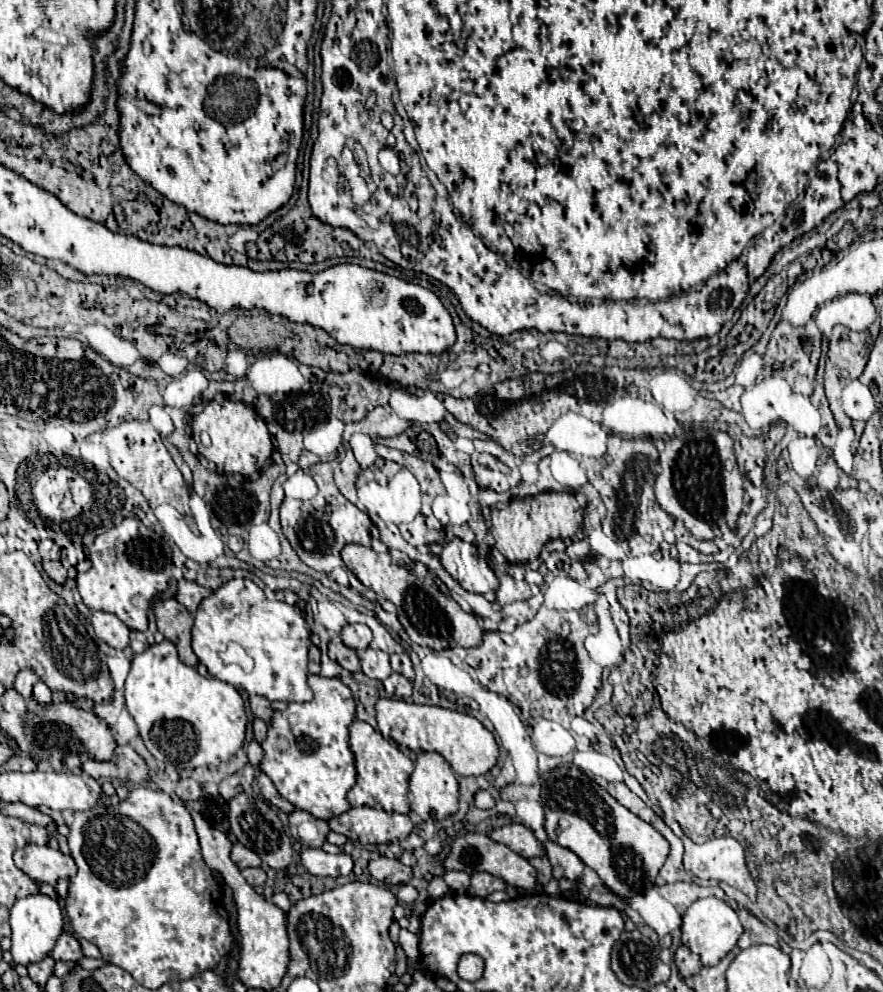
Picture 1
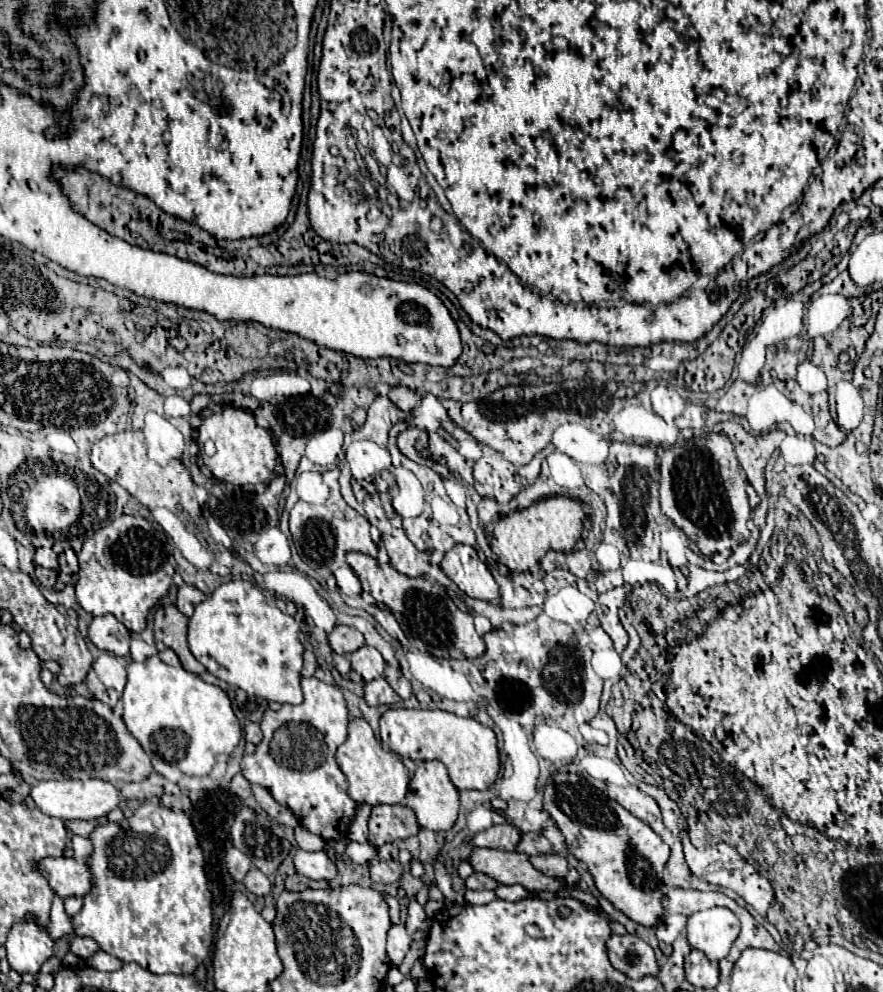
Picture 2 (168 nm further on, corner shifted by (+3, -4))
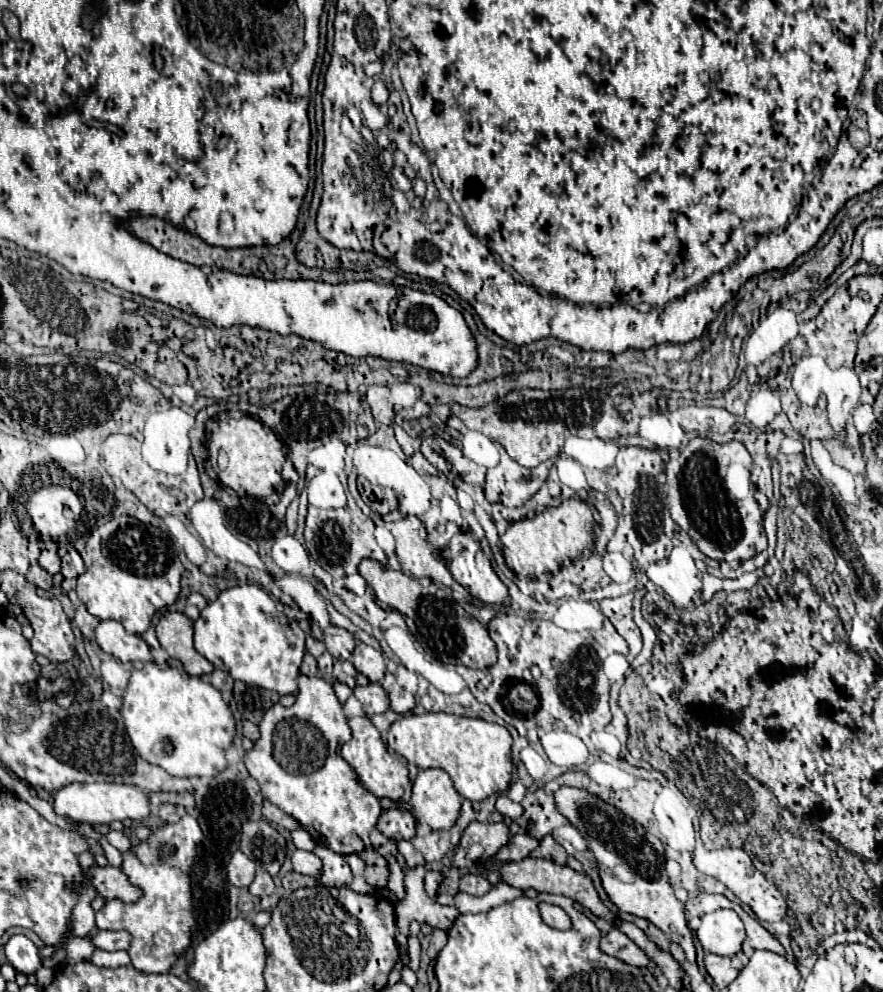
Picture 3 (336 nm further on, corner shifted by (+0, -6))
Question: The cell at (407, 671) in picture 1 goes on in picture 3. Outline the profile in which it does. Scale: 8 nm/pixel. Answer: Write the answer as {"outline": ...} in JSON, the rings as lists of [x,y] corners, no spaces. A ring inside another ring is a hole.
{"outline":[[[386,673],[386,675],[384,675],[382,687],[386,689],[386,695],[388,695],[388,701],[390,701],[390,709],[392,709],[394,713],[404,715],[404,713],[410,713],[410,711],[416,707],[414,695],[408,693],[406,689],[402,689],[392,673]]]}

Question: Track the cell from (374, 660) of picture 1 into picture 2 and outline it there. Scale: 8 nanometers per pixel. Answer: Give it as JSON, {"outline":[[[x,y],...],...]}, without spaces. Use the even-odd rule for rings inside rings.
{"outline":[[[369,645],[353,651],[349,655],[349,661],[351,661],[351,667],[363,677],[363,681],[373,681],[373,679],[383,677],[383,671],[387,665],[381,653]]]}

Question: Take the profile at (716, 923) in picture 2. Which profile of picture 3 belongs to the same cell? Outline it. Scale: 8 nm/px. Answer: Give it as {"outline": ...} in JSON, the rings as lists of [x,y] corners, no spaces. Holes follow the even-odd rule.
{"outline":[[[718,909],[702,917],[702,925],[696,931],[706,953],[736,955],[746,937],[742,919],[732,909]]]}

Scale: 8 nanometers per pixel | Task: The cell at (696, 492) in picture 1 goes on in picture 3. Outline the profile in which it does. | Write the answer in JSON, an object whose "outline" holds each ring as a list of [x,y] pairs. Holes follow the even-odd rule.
{"outline":[[[692,439],[676,457],[666,463],[666,485],[672,519],[688,531],[698,549],[716,561],[744,561],[768,547],[766,531],[762,525],[762,511],[754,499],[754,487],[746,497],[734,497],[726,485],[726,467],[732,453],[736,455],[738,441],[718,445],[710,439]]]}

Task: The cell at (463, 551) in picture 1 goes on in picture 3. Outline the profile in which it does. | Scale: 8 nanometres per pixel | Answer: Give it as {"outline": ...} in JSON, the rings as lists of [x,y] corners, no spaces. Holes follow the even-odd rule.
{"outline":[[[460,551],[450,561],[450,573],[470,595],[478,597],[482,603],[500,605],[508,599],[508,587],[500,581],[490,559],[482,551]]]}

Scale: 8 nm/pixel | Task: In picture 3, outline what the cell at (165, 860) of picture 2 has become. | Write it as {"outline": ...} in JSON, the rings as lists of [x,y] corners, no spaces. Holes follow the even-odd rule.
{"outline":[[[184,815],[176,825],[162,825],[148,841],[142,841],[140,845],[134,845],[130,853],[124,853],[122,871],[144,891],[144,897],[132,905],[126,905],[118,899],[108,901],[96,913],[96,927],[100,931],[126,929],[132,933],[128,955],[132,959],[132,967],[140,973],[168,973],[176,955],[190,945],[194,917],[188,869],[194,863],[203,837],[198,821],[190,815]]]}

